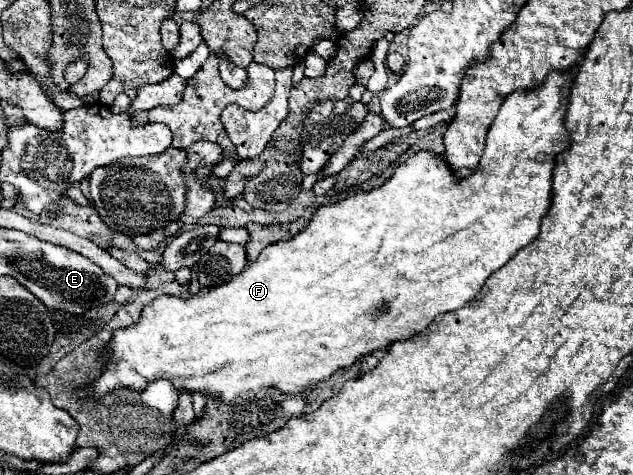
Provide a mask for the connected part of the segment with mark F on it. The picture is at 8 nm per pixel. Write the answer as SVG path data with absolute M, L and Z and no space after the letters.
M551 72L549 78L543 82L543 86L535 88L533 92L525 90L525 92L513 92L511 96L507 96L499 108L497 118L493 120L487 132L487 142L485 142L479 168L469 178L457 180L441 156L435 156L433 152L417 152L407 162L403 162L395 170L391 180L387 180L383 186L369 192L359 192L331 206L321 206L313 214L309 224L297 236L293 236L291 240L283 240L283 242L267 246L255 262L245 266L245 270L235 276L235 280L229 280L217 288L201 288L197 294L189 294L187 298L167 296L167 294L155 298L143 308L139 322L113 332L109 344L105 346L99 358L103 362L103 376L77 388L77 398L101 400L105 394L119 388L135 388L135 392L141 392L153 380L159 380L159 378L169 380L179 392L191 392L191 394L199 392L203 396L217 398L223 404L231 404L241 394L247 394L247 392L257 394L267 388L275 388L285 396L299 396L305 390L309 390L311 384L327 380L331 374L335 374L341 368L353 366L359 360L359 356L369 356L375 350L387 348L395 340L405 340L425 330L441 314L465 306L473 296L477 296L477 292L483 288L483 284L495 270L507 264L519 252L521 246L527 246L539 234L541 218L547 214L549 204L551 204L549 202L551 200L551 170L555 166L555 154L559 154L561 150L565 150L565 146L569 146L569 136L567 136L567 130L563 128L569 88L571 88L569 74Z

